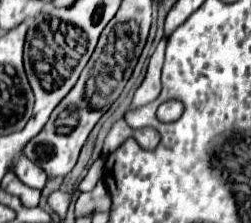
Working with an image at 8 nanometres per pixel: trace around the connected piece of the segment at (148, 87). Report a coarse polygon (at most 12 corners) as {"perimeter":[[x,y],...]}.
{"perimeter":[[163,39],[151,55],[147,75],[135,91],[131,111],[147,105],[161,92]]}

